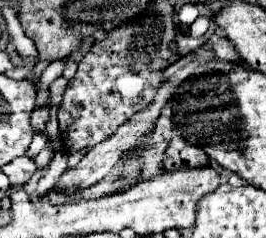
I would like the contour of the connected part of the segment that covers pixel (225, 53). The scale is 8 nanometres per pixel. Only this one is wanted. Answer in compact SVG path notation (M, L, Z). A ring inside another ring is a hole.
M211 35L209 39L211 43L215 43L217 47L217 59L219 61L235 61L235 63L243 63L243 59L239 59L239 53L235 51L235 47L231 45L231 41L227 41L225 37L217 37L217 35Z

